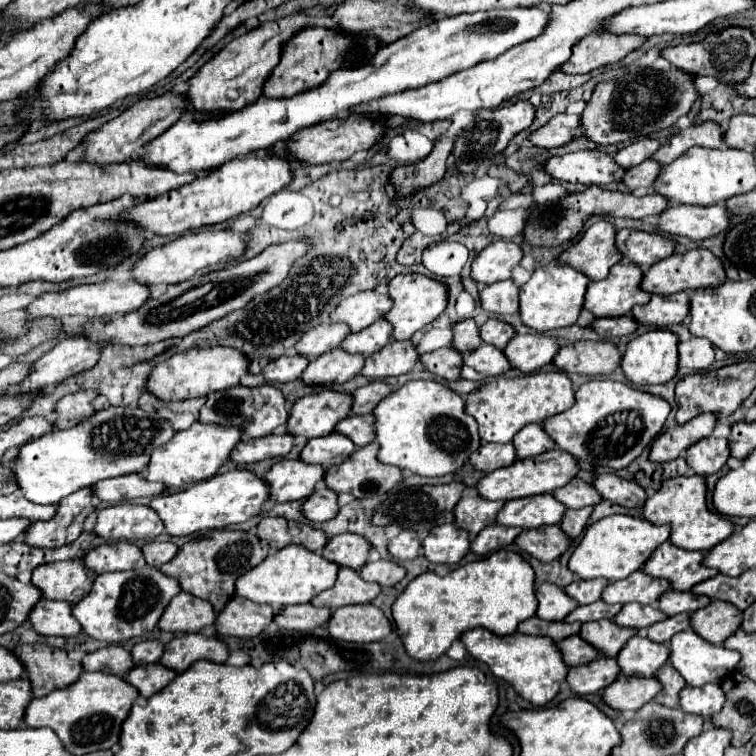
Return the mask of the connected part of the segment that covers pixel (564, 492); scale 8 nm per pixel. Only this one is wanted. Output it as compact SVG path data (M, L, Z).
M577 477L571 479L567 485L563 485L561 489L553 489L551 495L569 509L581 509L587 505L597 505L601 501L599 493L589 483L577 479Z

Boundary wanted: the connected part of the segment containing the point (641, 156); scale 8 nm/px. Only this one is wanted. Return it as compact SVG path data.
M643 137L623 149L619 149L615 155L613 155L613 161L623 167L623 169L629 169L629 167L635 167L639 165L641 161L649 159L651 153L655 153L655 149L659 147L659 141L655 139L649 139L649 137Z

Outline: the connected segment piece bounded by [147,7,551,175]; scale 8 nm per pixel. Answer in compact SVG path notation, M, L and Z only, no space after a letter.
M495 9L479 13L463 13L443 17L435 23L427 23L417 31L401 37L389 45L383 45L379 53L359 69L339 69L317 89L303 91L291 99L267 99L249 103L247 107L219 117L219 121L207 121L207 125L195 125L195 121L177 121L159 139L147 143L147 161L167 167L175 173L203 175L231 159L245 157L255 151L269 149L277 141L285 141L291 133L303 127L323 123L327 119L345 117L353 105L367 103L391 93L415 89L431 81L449 77L449 73L467 69L487 59L495 59L507 49L535 39L549 25L551 15L535 9Z

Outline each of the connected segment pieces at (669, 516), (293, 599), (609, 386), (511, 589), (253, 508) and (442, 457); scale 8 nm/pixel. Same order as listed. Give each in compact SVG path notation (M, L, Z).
M681 475L675 479L667 479L667 481L663 481L661 489L645 501L643 519L653 525L671 525L669 541L675 547L705 553L733 533L733 523L729 523L719 513L707 509L705 495L707 495L707 487L705 487L703 477L699 477L699 475L693 475L693 477Z
M289 545L279 551L271 551L263 563L243 573L235 581L235 595L253 603L267 603L273 607L285 607L309 603L315 595L329 589L337 577L337 565L323 559L319 553L311 553L301 545Z
M593 379L577 389L575 405L543 421L543 429L555 441L555 445L561 451L573 455L579 465L623 469L655 439L669 411L669 403L661 397L641 393L627 383Z
M495 551L485 559L467 563L447 575L423 573L415 577L391 605L393 621L409 657L435 661L463 633L483 627L495 635L511 635L517 625L535 615L535 573L513 551Z
M229 471L205 479L201 483L195 483L185 491L153 497L149 507L163 521L165 533L169 533L171 537L187 537L205 529L223 529L235 523L243 523L251 517L257 517L265 501L267 501L267 485L263 485L263 479L259 479L251 471Z
M435 381L405 383L373 409L373 417L375 441L379 443L377 459L399 469L409 469L415 475L441 477L453 473L481 445L477 421L465 413L463 399Z

